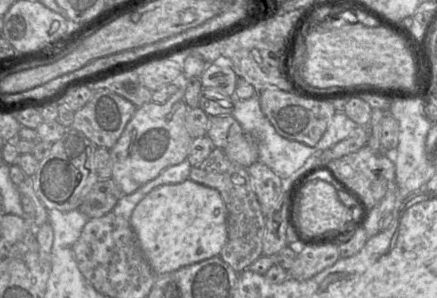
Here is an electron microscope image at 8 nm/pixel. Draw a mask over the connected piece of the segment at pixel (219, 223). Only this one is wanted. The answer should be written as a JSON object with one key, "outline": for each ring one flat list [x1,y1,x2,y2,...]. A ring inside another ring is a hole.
{"outline":[[190,179,153,189,137,204,129,222,156,275,218,256,228,241,227,208,220,193]]}

